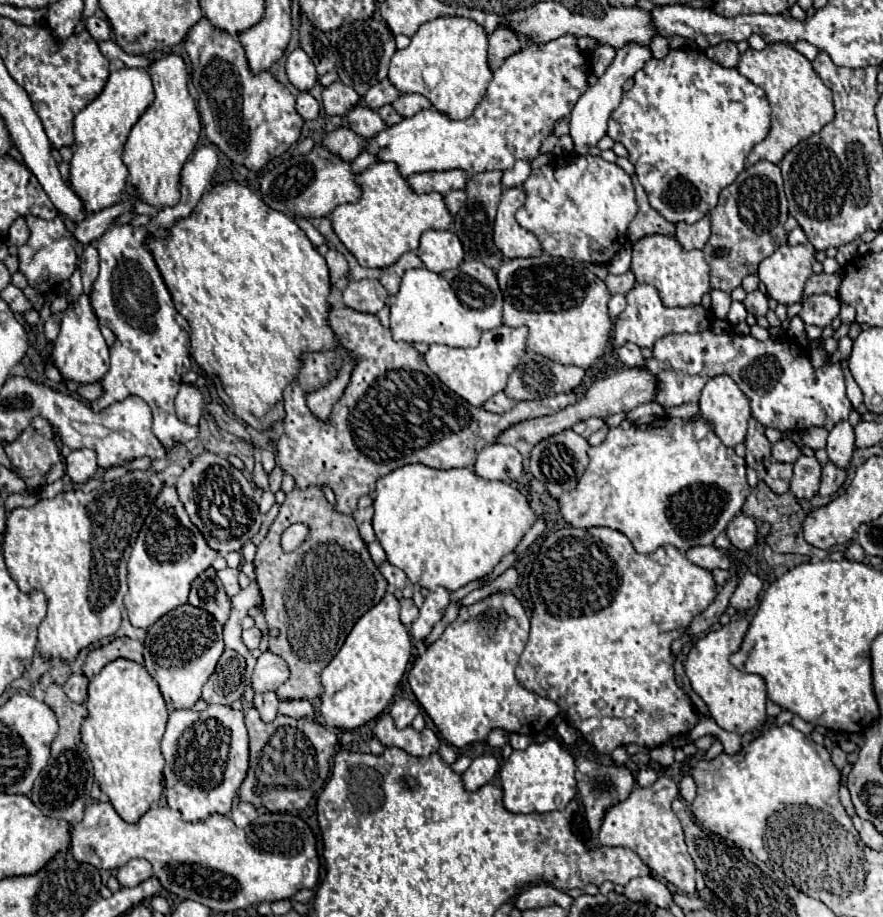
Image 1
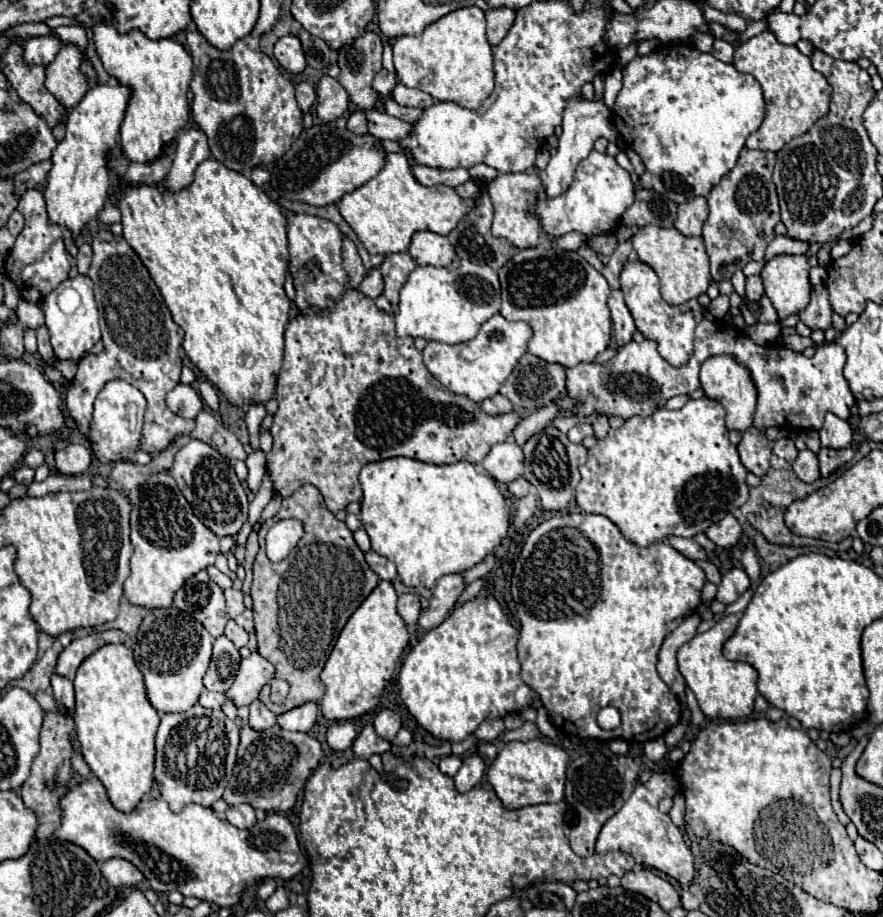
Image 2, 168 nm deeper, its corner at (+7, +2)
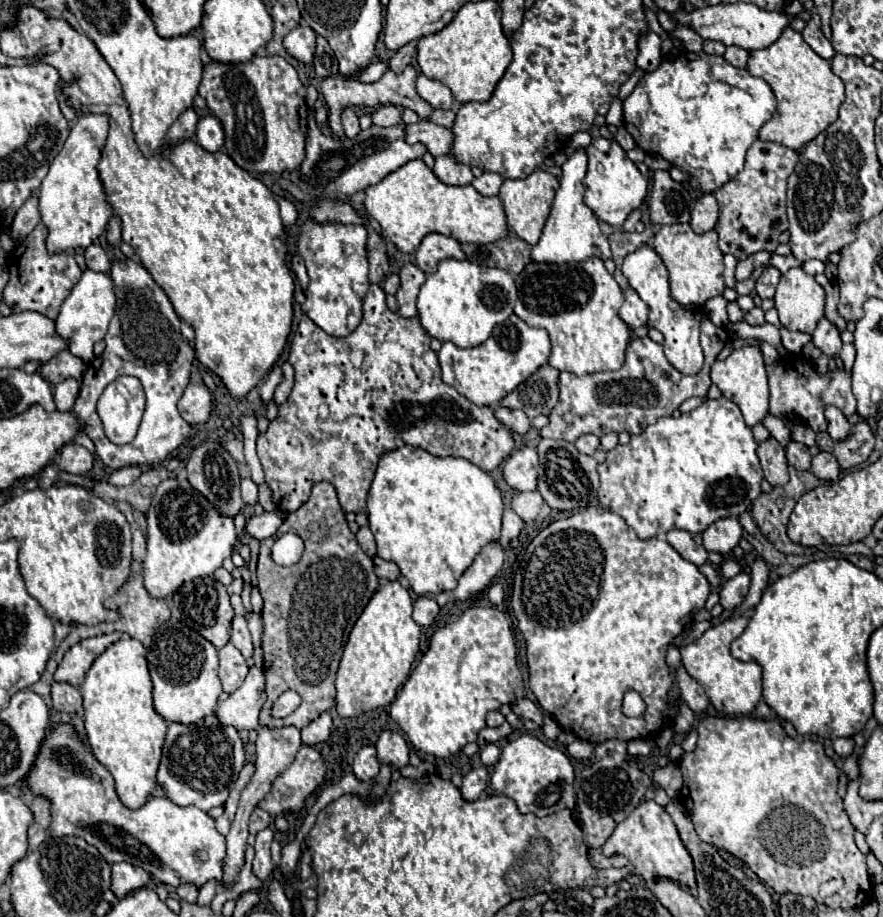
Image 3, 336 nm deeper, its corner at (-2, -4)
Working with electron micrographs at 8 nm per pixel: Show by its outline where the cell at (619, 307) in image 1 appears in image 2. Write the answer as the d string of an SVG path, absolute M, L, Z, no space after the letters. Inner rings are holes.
M612 290L610 298L608 298L608 308L612 312L612 326L614 326L614 340L616 346L622 348L628 342L632 342L632 334L636 332L634 320L624 304L624 296L622 290Z

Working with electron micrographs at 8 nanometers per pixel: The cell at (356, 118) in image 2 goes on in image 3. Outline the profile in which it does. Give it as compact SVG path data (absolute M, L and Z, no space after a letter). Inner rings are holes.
M385 104L373 112L373 124L375 126L395 126L399 122L401 122L401 112L397 106Z

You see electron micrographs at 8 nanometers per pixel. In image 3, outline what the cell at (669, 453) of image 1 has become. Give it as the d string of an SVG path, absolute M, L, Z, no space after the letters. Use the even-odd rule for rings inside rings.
M727 398L705 400L699 408L679 418L667 416L645 428L639 436L631 436L631 442L617 446L607 454L607 460L599 464L599 502L607 510L619 514L639 538L653 538L659 532L687 530L701 534L719 518L741 516L761 494L763 470L757 458L757 442L751 426L745 424L741 410Z

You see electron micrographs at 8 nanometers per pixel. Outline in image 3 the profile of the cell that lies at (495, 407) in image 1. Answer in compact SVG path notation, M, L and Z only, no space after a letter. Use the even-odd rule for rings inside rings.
M497 408L495 416L499 422L503 422L505 426L509 426L515 434L527 434L527 430L531 428L529 418L525 416L525 412L521 410L511 410L511 408Z

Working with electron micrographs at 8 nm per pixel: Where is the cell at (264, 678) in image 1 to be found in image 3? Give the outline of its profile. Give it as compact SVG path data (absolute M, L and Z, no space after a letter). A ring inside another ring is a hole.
M253 666L241 684L225 702L217 708L217 718L225 726L235 726L237 730L255 730L259 726L257 718L265 702L265 674L261 668Z

